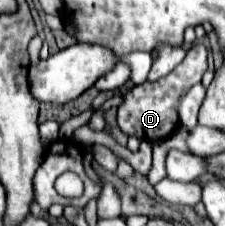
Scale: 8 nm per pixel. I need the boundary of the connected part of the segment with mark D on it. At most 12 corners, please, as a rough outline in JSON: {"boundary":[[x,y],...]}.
{"boundary":[[195,44],[171,74],[125,92],[117,124],[151,144],[181,126],[179,100],[207,70]]}

